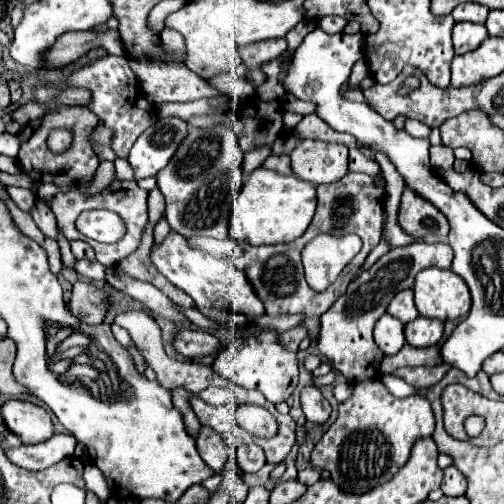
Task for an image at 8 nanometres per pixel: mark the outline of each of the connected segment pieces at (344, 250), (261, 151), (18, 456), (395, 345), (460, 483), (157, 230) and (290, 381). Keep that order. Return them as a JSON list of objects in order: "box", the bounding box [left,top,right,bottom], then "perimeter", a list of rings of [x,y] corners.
[{"box":[302,234,362,292],"perimeter":[[[318,234],[302,250],[306,282],[316,292],[326,290],[340,270],[360,252],[362,240],[356,234]]]},{"box":[242,148,272,174],"perimeter":[[[258,148],[258,150],[248,152],[248,154],[244,156],[244,162],[242,162],[242,170],[244,170],[244,174],[250,174],[252,170],[260,168],[262,162],[270,156],[270,152],[272,152],[270,148]]]},{"box":[6,434,76,470],"perimeter":[[[54,434],[50,440],[40,444],[22,444],[20,448],[6,450],[6,456],[26,470],[44,470],[52,464],[68,458],[74,452],[76,438],[72,434]]]},{"box":[374,314,404,354],"perimeter":[[[384,314],[378,322],[376,322],[376,328],[374,328],[374,340],[376,344],[380,346],[380,350],[384,354],[396,354],[402,346],[404,346],[404,324],[398,322],[398,318],[390,316],[390,314]]]},{"box":[442,466,466,496],"perimeter":[[[454,466],[444,468],[442,492],[444,492],[446,496],[462,496],[462,494],[466,492],[466,482],[462,480],[462,474],[460,474]]]},{"box":[154,216,172,246],"perimeter":[[[162,216],[158,222],[156,222],[156,226],[154,226],[154,246],[158,246],[168,234],[172,232],[172,228],[170,228],[170,224],[168,224],[168,220]]]},{"box":[210,332,298,404],"perimeter":[[[264,332],[246,340],[234,340],[230,346],[222,348],[210,366],[218,376],[250,390],[260,390],[266,400],[278,404],[292,396],[298,384],[298,358],[296,352],[288,352],[278,344],[276,332]]]}]

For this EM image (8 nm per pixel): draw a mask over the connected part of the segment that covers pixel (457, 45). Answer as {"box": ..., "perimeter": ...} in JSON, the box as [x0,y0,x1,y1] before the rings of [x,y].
{"box":[452,22,488,54],"perimeter":[[[470,22],[454,24],[452,40],[454,40],[454,52],[456,54],[466,54],[470,50],[476,50],[486,38],[488,38],[488,32],[486,32],[484,24],[482,26],[470,24]]]}

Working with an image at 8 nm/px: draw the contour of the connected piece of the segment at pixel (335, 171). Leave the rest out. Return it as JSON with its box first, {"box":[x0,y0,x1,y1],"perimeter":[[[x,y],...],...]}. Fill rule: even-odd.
{"box":[290,138,348,184],"perimeter":[[[300,138],[290,152],[292,170],[312,184],[330,184],[348,172],[348,146]]]}

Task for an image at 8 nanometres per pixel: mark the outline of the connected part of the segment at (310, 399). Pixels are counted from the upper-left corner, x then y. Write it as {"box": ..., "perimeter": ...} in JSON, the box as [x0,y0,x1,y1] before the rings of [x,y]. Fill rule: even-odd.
{"box":[300,384,332,422],"perimeter":[[[308,384],[302,388],[300,392],[300,404],[302,404],[302,410],[304,410],[304,416],[306,420],[310,422],[326,422],[332,408],[328,404],[328,400],[324,398],[324,394],[314,386],[314,384]]]}

